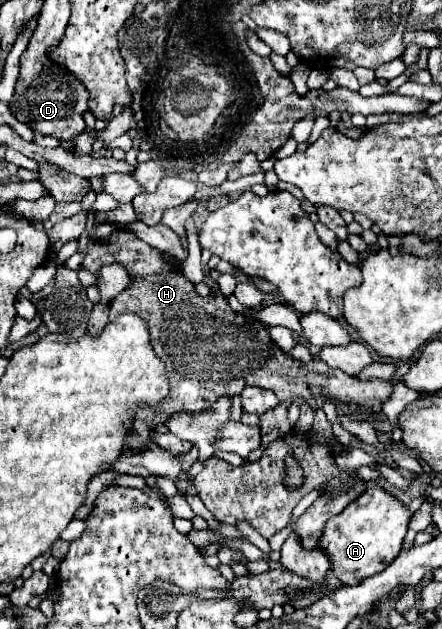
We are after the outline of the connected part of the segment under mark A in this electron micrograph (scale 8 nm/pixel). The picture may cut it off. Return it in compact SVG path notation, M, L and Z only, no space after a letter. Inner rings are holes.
M370 483L368 489L356 497L344 511L332 517L322 531L318 549L330 559L330 569L342 585L356 585L366 577L372 577L388 567L402 551L402 543L408 531L408 507L402 505L394 495Z

